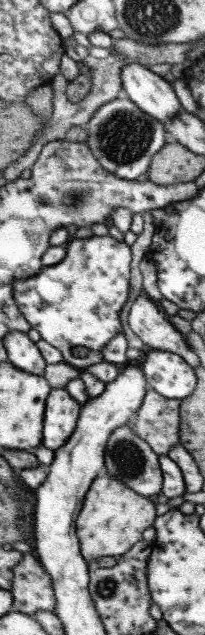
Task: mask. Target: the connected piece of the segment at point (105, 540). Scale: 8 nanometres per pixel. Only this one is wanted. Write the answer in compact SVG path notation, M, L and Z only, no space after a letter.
M101 471L86 490L74 521L80 555L87 569L96 568L96 559L124 555L134 543L141 541L143 531L153 526L156 518L154 505L149 498L135 494L118 478Z

